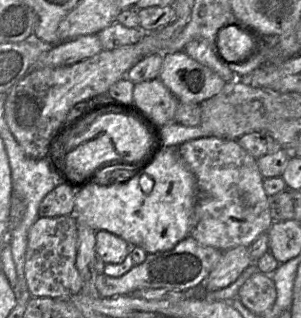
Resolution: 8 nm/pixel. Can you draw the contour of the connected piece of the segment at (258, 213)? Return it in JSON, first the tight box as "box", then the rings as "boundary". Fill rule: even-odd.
{"box":[177,136,274,251],"boundary":[[[214,136],[197,138],[178,146],[177,154],[196,180],[196,201],[192,216],[190,236],[200,244],[227,251],[238,246],[249,247],[256,239],[267,233],[274,223],[269,209],[268,195],[263,188],[257,159],[242,148],[237,140],[226,140]]]}

